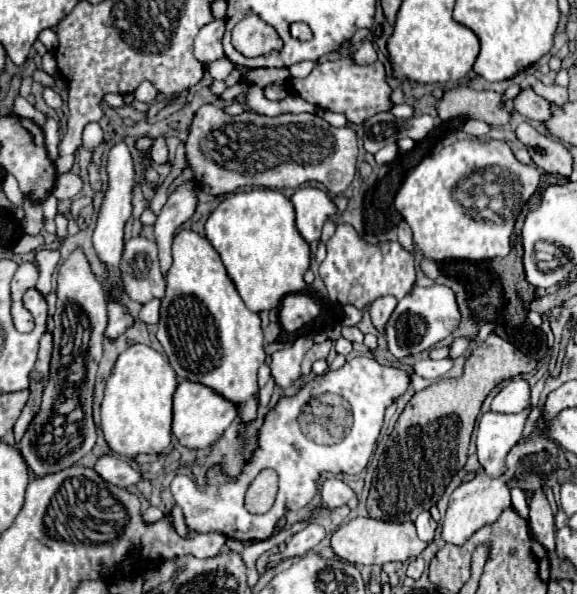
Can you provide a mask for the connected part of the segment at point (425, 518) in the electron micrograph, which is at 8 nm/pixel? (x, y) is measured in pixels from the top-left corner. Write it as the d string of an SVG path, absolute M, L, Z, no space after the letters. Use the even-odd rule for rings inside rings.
M424 510L424 512L420 512L420 516L416 518L416 530L418 530L418 536L422 538L422 540L434 540L434 534L436 534L436 528L438 528L438 524L436 524L436 520L430 516L430 512L428 510Z

